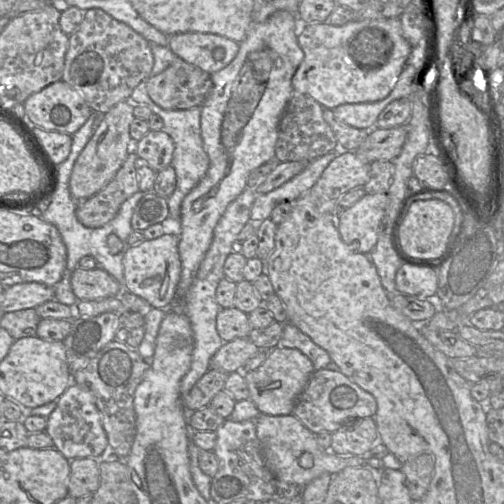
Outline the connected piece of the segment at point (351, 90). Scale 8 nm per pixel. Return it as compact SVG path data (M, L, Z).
M399 18L365 19L344 26L308 23L298 36L298 43L304 51L304 59L293 76L293 88L331 110L346 103L386 98L412 51L403 36Z

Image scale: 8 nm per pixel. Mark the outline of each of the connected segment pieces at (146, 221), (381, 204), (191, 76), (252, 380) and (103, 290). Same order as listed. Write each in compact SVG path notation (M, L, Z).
M155 192L146 193L137 203L131 220L135 231L144 231L155 224L170 224L168 199Z
M387 193L365 194L354 205L335 216L342 241L352 250L369 255L377 243L380 225L387 205Z
M181 58L147 83L149 97L163 109L202 107L213 87L213 74Z
M277 346L268 351L262 365L253 371L243 372L243 375L248 385L249 399L253 401L259 412L277 416L293 414L296 400L314 371L311 360L301 351Z
M75 268L70 284L78 301L94 301L118 297L121 292L119 283L104 269Z

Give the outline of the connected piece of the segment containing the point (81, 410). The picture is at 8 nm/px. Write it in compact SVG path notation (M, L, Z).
M72 382L57 399L56 408L47 417L46 433L56 448L65 458L103 458L109 443L101 423L101 414L96 406L95 398L87 390Z

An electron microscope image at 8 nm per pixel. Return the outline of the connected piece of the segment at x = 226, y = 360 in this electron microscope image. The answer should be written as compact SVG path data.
M248 337L223 343L210 361L210 368L228 373L242 371L244 364L261 351Z

